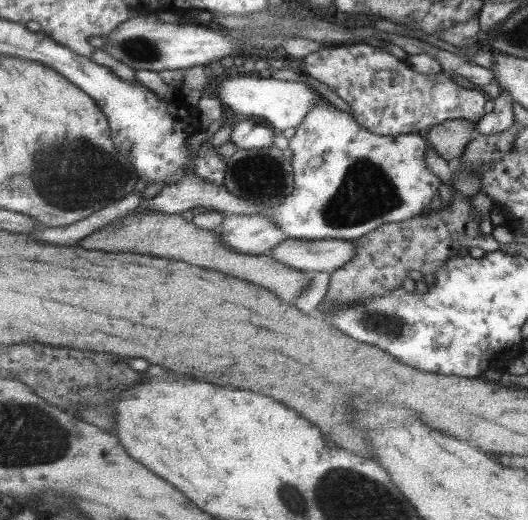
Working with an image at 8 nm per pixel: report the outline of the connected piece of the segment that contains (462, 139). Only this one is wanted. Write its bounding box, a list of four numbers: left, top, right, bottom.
[425,119,477,161]

